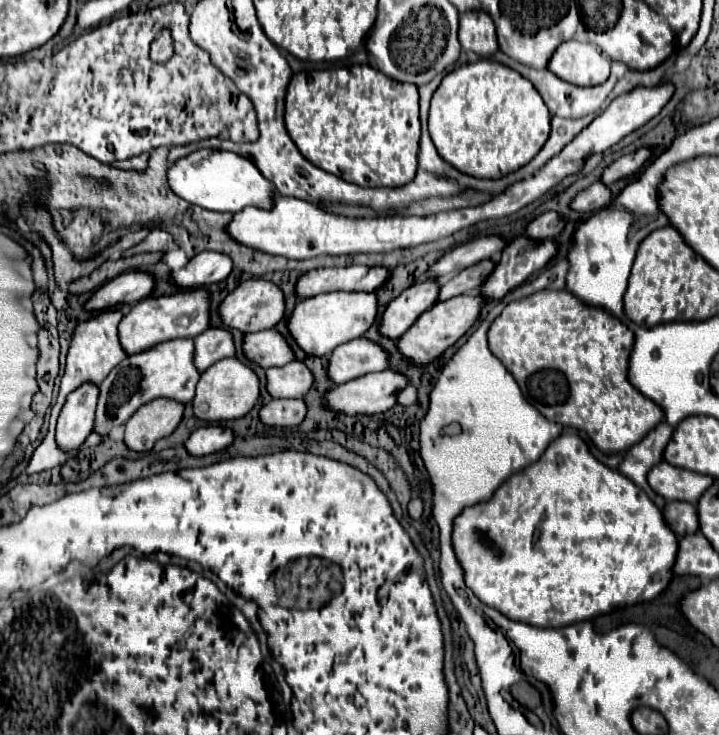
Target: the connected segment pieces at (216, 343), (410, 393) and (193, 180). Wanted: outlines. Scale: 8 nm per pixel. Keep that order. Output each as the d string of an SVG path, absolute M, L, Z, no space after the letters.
M208 328L206 332L198 334L198 338L194 338L194 344L196 344L194 364L200 372L204 372L208 366L222 358L234 356L236 352L232 334L226 328Z
M408 384L400 394L398 394L398 402L404 404L404 406L410 406L410 404L416 404L418 402L418 392L412 384Z
M202 148L186 158L180 158L168 168L168 184L182 200L202 206L214 212L230 212L236 214L248 206L260 210L272 210L270 196L274 196L274 184L262 176L262 172L244 156L224 150Z

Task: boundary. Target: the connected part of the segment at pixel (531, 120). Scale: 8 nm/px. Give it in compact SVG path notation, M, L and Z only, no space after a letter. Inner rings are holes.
M480 60L444 76L430 104L430 136L446 162L474 178L502 178L526 166L550 134L550 114L532 82L516 70Z

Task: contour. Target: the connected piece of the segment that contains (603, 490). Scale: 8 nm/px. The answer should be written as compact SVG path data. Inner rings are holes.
M558 436L542 454L538 462L532 466L524 468L522 472L510 476L490 500L468 506L462 510L462 514L454 520L454 534L452 534L452 544L454 552L458 556L460 566L464 568L464 578L466 586L480 598L480 602L500 610L504 616L512 620L522 620L530 626L542 626L542 628L558 628L558 626L572 626L596 616L602 616L610 612L614 606L624 606L624 604L638 604L646 600L654 600L660 592L664 592L672 580L672 568L674 568L674 558L678 554L678 538L676 534L666 526L662 512L658 506L630 482L626 476L620 476L618 470L610 470L608 466L600 464L588 450L586 442L582 442L578 436Z

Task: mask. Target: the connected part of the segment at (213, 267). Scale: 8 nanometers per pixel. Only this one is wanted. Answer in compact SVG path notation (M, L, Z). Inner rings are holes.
M202 252L190 258L190 262L172 274L172 280L182 288L200 288L214 282L222 282L232 270L228 254Z

